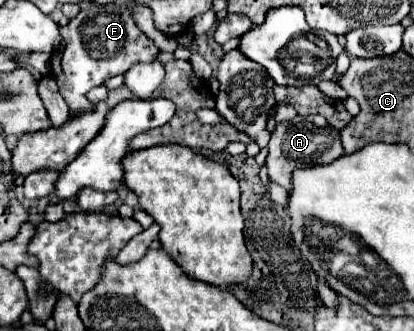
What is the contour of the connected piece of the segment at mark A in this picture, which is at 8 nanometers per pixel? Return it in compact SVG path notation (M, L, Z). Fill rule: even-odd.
M297 115L293 121L283 121L277 123L273 133L271 133L271 141L269 141L269 155L267 155L267 169L269 169L269 177L279 183L281 187L285 187L287 191L291 189L289 181L291 181L291 171L295 167L309 167L309 165L323 165L323 163L331 163L335 161L339 155L343 155L343 147L341 147L341 139L339 139L339 131L335 131L335 127L331 127L327 123L327 119L323 119L321 115L315 117L301 117Z

